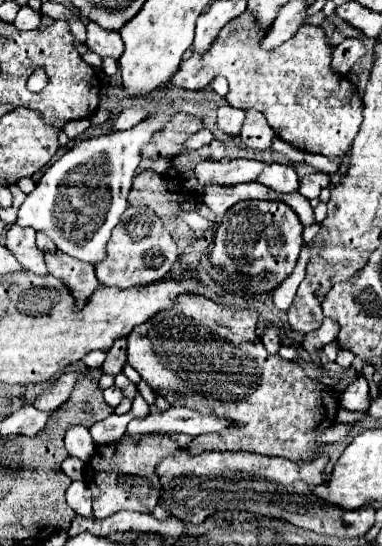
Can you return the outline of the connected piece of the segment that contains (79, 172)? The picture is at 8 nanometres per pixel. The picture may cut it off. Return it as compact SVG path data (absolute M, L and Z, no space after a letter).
M166 102L156 114L144 118L130 130L120 130L108 136L80 140L68 148L36 182L36 188L18 208L18 226L30 226L46 232L58 250L84 262L98 262L104 256L106 240L128 208L128 192L136 168L142 160L142 146L150 136L162 130L176 116L174 102Z

